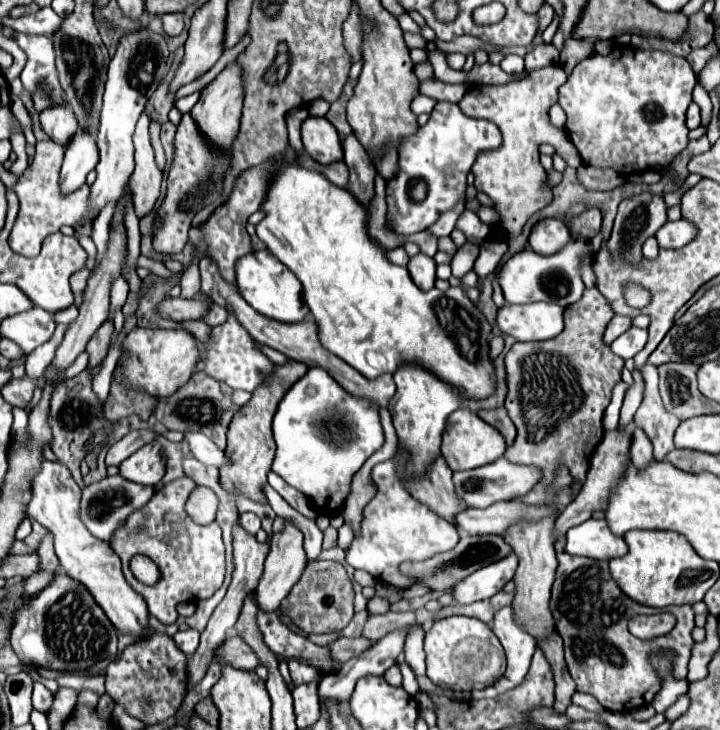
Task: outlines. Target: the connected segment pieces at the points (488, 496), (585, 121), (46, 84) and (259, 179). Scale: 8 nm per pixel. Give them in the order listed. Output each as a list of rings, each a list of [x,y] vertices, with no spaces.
[[[503,456],[491,464],[473,468],[473,470],[461,470],[453,472],[453,484],[455,484],[455,494],[461,502],[465,502],[469,508],[487,508],[495,502],[501,500],[511,500],[517,496],[527,494],[541,478],[541,472],[531,466],[519,466],[519,464],[509,464]]]
[[[613,44],[607,56],[593,54],[579,62],[569,80],[559,88],[559,104],[567,114],[565,130],[587,166],[611,168],[623,176],[667,168],[689,144],[685,112],[691,104],[695,84],[697,76],[685,58],[661,50],[637,50],[633,46]]]
[[[13,32],[13,40],[27,54],[27,64],[21,72],[21,82],[29,92],[33,92],[35,110],[41,112],[51,104],[61,104],[65,100],[65,92],[59,86],[51,38],[43,34]]]
[[[267,160],[261,166],[253,166],[245,172],[241,172],[233,184],[233,192],[227,198],[227,202],[223,202],[219,208],[215,208],[215,212],[209,216],[209,220],[201,226],[203,228],[205,256],[217,262],[219,274],[229,284],[235,284],[235,262],[241,256],[253,252],[251,236],[247,234],[245,226],[247,226],[247,218],[261,208],[263,196],[267,194],[267,180],[271,178],[271,172],[273,172],[273,160]]]

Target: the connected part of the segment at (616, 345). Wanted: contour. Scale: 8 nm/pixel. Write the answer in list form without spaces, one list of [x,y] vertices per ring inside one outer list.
[[[629,328],[625,334],[621,334],[617,340],[611,342],[611,352],[627,360],[633,358],[637,352],[641,352],[645,344],[647,344],[647,330]]]

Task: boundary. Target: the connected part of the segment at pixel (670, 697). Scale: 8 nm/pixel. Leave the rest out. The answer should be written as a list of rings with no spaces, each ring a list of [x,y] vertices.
[[[667,680],[667,684],[663,684],[659,696],[655,696],[655,700],[651,702],[653,708],[657,712],[665,712],[677,700],[677,696],[687,692],[687,688],[689,688],[687,680]]]

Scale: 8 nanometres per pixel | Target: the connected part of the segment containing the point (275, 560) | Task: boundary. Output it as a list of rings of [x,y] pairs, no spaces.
[[[285,520],[283,530],[273,534],[273,538],[271,538],[271,552],[265,560],[265,572],[263,572],[263,578],[257,586],[257,590],[255,590],[259,596],[259,606],[265,608],[267,612],[279,610],[281,602],[289,596],[291,588],[299,582],[299,576],[303,574],[305,568],[307,568],[307,556],[303,550],[303,534],[293,522]]]

